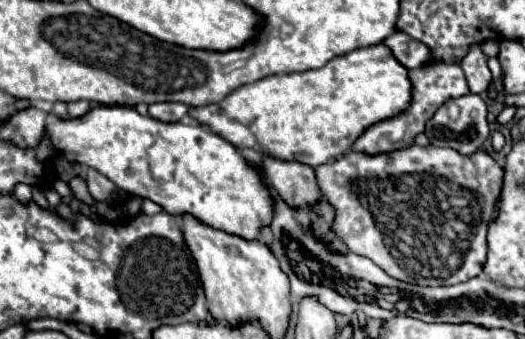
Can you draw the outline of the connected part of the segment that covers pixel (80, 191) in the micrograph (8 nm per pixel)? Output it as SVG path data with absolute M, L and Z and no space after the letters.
M80 176L72 178L72 180L68 182L68 186L70 186L72 194L74 194L80 202L84 202L84 204L92 204L92 202L94 202L92 196L90 196L90 192L88 192L88 188L86 188L86 180L82 180Z

